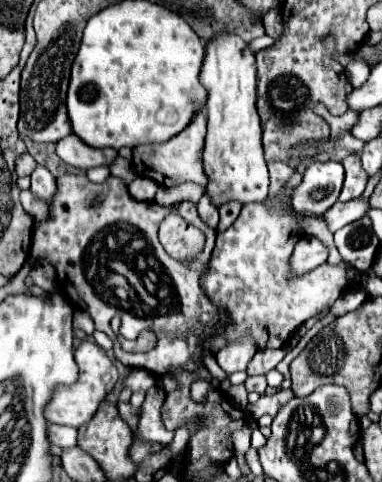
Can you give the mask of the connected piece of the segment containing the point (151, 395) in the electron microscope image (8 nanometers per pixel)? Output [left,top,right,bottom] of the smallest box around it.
[136,386,174,445]

